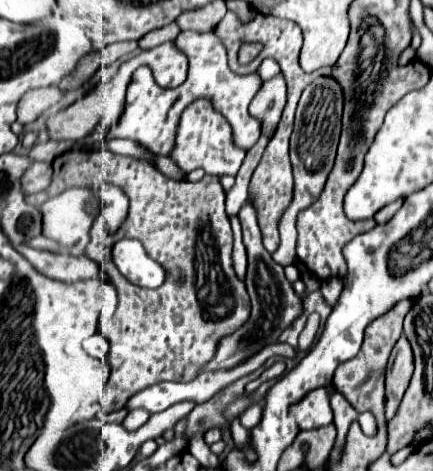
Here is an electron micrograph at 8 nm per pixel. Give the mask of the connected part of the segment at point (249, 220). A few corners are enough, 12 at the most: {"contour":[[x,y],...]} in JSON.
{"contour":[[256,211],[238,215],[248,249],[252,315],[220,341],[204,371],[252,357],[302,313],[302,301],[262,245]]}

